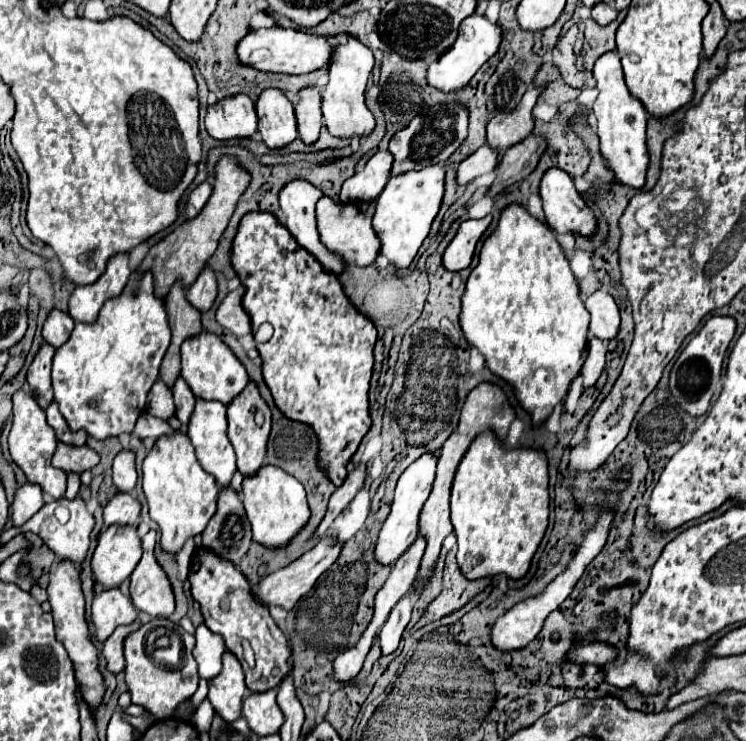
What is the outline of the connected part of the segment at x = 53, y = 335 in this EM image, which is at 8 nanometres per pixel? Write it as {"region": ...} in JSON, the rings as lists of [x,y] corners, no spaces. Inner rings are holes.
{"region":[[[55,309],[55,311],[47,317],[47,321],[45,321],[45,325],[43,325],[43,339],[45,339],[45,343],[49,343],[51,347],[59,349],[59,347],[71,337],[73,327],[75,327],[75,321],[69,317],[69,313]]]}

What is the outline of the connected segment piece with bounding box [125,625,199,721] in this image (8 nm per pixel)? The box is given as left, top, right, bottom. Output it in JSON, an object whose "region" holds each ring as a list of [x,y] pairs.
{"region":[[[175,625],[175,629],[179,631],[181,635],[181,641],[183,641],[183,671],[181,669],[175,669],[175,671],[167,671],[167,669],[161,669],[153,663],[153,659],[145,653],[145,643],[143,643],[143,635],[141,635],[141,629],[131,633],[127,639],[125,639],[125,683],[129,687],[129,693],[131,693],[131,701],[135,705],[141,705],[143,709],[147,709],[151,715],[155,715],[155,721],[159,719],[171,719],[175,717],[175,709],[191,699],[191,695],[197,691],[197,685],[199,685],[199,675],[197,675],[197,661],[193,657],[193,647],[195,647],[195,637],[189,635],[187,631],[183,631],[179,625]]]}

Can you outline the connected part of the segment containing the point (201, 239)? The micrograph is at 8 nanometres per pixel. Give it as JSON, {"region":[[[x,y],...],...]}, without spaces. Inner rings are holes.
{"region":[[[223,157],[217,165],[213,195],[207,201],[205,209],[199,213],[199,217],[195,217],[193,221],[185,221],[181,227],[171,231],[171,235],[167,235],[163,241],[153,245],[149,249],[149,253],[145,255],[145,259],[141,261],[141,265],[137,267],[139,273],[147,273],[147,271],[153,273],[157,297],[165,299],[175,281],[181,281],[183,289],[189,289],[193,285],[193,281],[197,279],[201,269],[207,265],[207,261],[215,253],[219,237],[223,235],[223,231],[235,211],[235,205],[237,205],[239,197],[243,195],[243,191],[247,189],[247,185],[249,185],[249,175],[235,163],[235,159]]]}

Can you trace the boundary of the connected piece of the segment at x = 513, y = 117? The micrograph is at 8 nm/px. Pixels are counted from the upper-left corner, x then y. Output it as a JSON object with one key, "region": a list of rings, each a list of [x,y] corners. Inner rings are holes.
{"region":[[[545,83],[537,85],[537,87],[529,87],[527,93],[523,95],[523,99],[519,101],[519,105],[513,111],[507,113],[499,113],[497,117],[493,117],[487,125],[487,143],[505,153],[511,145],[519,143],[521,139],[529,137],[533,131],[533,107],[537,103],[537,97],[543,93]]]}

